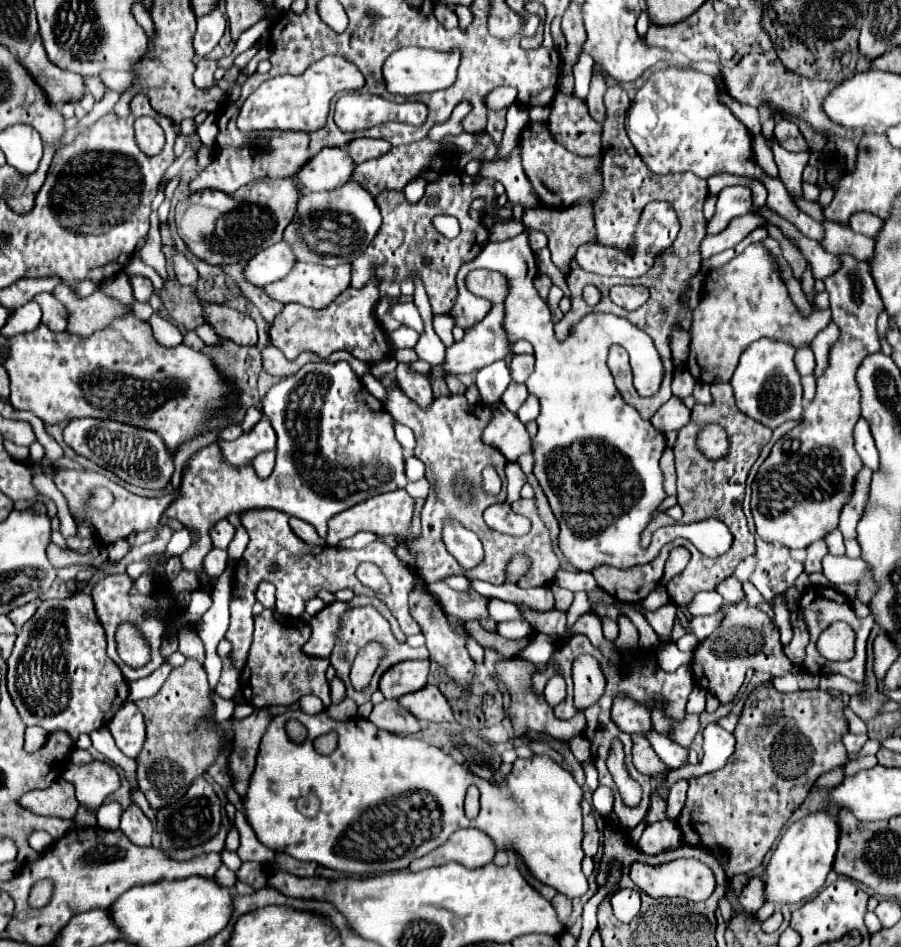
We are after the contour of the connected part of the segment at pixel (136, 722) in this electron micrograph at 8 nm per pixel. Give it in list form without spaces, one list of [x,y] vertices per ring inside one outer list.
[[[131,700],[119,708],[119,712],[113,716],[113,720],[107,724],[111,730],[115,744],[121,748],[123,754],[135,758],[143,746],[145,740],[145,724],[143,724],[143,714]]]

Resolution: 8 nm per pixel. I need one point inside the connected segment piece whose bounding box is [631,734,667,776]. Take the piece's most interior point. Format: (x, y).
(644, 758)

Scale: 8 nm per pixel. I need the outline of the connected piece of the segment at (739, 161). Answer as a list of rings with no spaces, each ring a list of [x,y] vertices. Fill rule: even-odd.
[[[665,68],[661,72],[655,72],[637,92],[627,112],[627,134],[643,162],[651,168],[651,172],[693,172],[695,176],[705,180],[713,174],[723,172],[759,178],[769,192],[767,206],[771,210],[795,224],[799,232],[803,232],[803,236],[817,242],[825,238],[823,226],[791,202],[783,182],[779,178],[765,176],[763,170],[757,166],[751,148],[751,134],[723,104],[717,102],[715,82],[709,74],[677,68]]]

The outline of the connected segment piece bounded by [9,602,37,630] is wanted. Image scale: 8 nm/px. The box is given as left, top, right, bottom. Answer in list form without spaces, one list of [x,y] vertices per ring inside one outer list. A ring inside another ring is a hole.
[[[29,602],[29,604],[21,606],[21,608],[15,608],[15,610],[9,614],[9,620],[15,624],[17,630],[21,630],[21,626],[35,614],[35,610],[37,610],[35,602]]]

